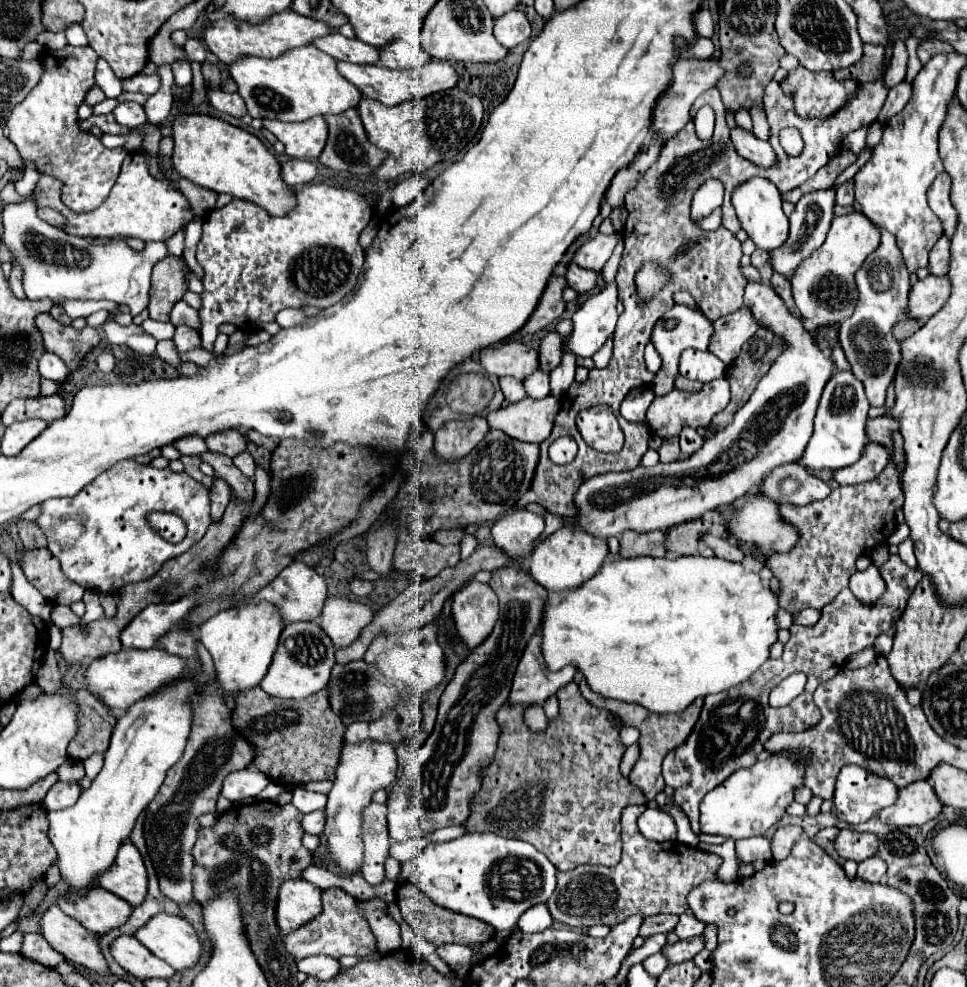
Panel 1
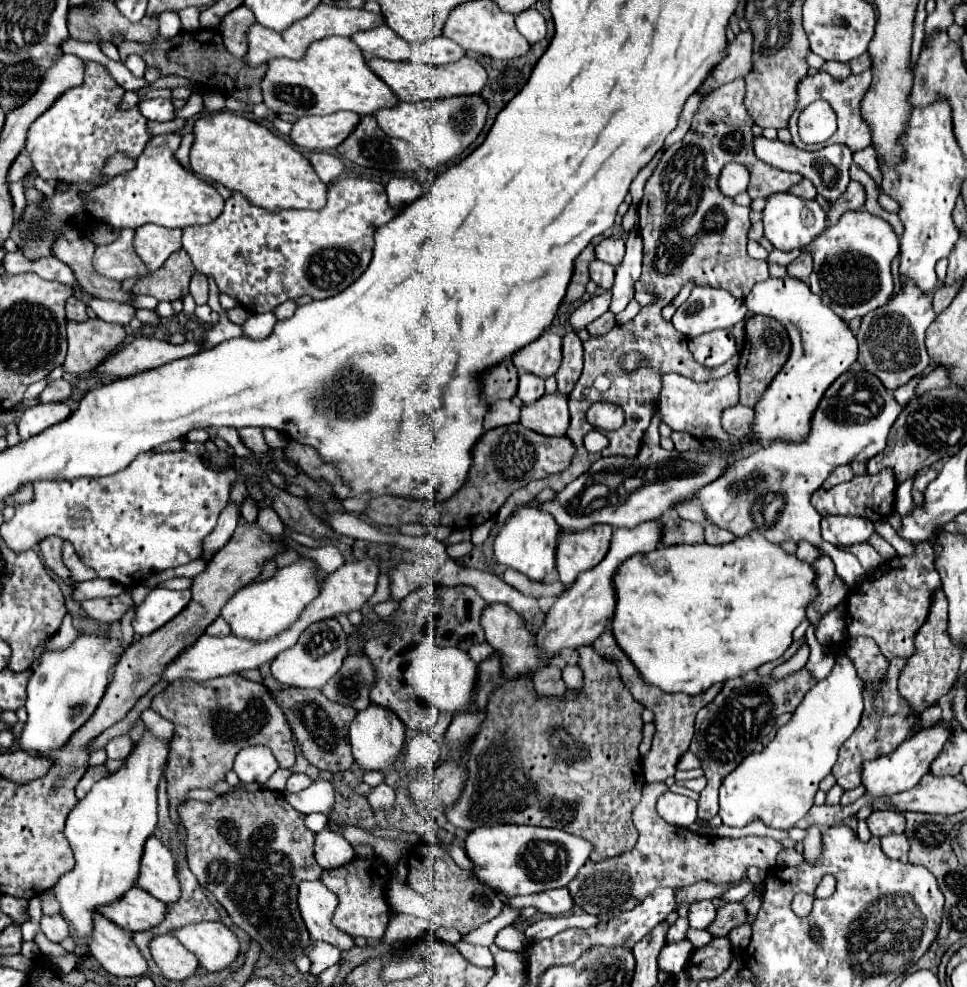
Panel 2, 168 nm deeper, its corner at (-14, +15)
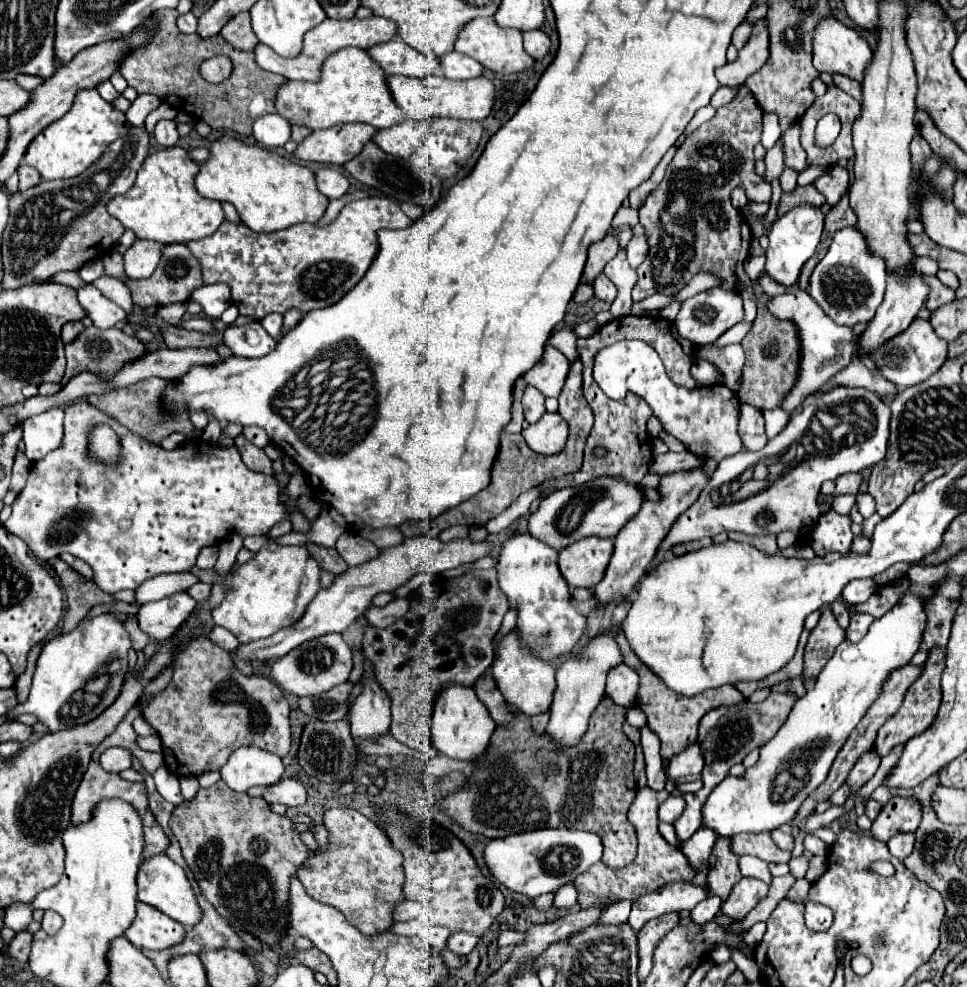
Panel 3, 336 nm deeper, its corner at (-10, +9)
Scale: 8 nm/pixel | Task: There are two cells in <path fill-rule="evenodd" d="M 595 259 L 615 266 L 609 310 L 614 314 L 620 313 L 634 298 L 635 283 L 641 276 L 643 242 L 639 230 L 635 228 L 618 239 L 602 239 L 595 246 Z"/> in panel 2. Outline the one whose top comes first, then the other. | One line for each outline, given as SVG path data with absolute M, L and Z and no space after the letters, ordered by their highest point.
M633 229L624 237L625 255L615 266L613 285L610 288L610 312L617 314L628 306L635 295L635 283L640 279L643 262L643 242L638 229Z
M606 237L595 246L595 259L606 264L618 266L625 255L625 240L622 238Z

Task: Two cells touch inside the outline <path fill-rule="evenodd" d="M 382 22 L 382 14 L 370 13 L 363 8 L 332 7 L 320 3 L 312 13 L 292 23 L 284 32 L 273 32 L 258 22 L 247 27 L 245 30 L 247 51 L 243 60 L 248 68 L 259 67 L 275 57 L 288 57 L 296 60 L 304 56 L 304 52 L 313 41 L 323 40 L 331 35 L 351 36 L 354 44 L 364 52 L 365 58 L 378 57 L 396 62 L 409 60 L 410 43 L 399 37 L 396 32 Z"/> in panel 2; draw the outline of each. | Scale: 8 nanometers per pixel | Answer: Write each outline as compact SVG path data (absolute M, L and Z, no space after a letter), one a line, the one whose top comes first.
M320 3L312 13L292 23L284 32L273 32L273 30L265 28L258 22L247 27L247 30L245 30L247 51L243 60L248 68L259 67L270 62L271 59L275 59L275 57L288 57L296 60L304 56L304 52L313 41L323 40L323 38L331 35L352 36L356 32L371 29L371 27L382 22L382 14L370 13L363 8L332 7Z
M383 23L371 29L356 32L351 38L354 44L364 52L365 58L378 57L396 62L409 60L410 43Z

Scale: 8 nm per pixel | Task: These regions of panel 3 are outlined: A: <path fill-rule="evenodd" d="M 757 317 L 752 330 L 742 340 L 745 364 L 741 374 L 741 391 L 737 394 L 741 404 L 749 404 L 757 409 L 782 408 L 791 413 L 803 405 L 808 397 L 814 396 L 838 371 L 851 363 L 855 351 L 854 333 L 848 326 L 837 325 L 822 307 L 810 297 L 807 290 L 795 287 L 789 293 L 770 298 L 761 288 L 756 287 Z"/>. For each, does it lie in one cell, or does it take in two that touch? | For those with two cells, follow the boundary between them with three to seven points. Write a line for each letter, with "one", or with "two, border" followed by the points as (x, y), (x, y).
A: two, border (771, 298), (766, 307), (777, 318), (794, 323), (800, 344), (798, 376), (781, 407)

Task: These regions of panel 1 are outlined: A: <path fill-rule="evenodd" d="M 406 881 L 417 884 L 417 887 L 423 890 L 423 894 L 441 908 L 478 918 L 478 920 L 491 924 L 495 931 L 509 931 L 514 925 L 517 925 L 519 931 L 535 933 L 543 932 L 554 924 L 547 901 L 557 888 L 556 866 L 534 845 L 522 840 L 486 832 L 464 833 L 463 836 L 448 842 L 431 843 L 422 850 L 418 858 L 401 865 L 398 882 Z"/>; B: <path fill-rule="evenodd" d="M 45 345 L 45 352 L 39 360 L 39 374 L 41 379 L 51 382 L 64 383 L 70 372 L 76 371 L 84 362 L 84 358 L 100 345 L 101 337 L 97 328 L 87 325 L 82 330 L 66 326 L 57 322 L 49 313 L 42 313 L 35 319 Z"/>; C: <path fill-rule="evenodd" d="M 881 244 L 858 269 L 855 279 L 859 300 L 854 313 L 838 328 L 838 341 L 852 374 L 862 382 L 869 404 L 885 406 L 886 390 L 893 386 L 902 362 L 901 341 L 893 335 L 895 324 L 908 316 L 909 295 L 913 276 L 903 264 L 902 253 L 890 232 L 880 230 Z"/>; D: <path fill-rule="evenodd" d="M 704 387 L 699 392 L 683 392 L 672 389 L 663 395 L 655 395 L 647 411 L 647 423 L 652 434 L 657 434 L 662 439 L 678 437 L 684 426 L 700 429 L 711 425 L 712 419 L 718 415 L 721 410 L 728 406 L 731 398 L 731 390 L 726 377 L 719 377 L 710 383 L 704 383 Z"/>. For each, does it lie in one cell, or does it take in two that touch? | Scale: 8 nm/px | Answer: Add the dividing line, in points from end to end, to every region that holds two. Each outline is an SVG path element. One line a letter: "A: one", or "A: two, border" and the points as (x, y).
A: two, border (546, 903), (538, 903), (535, 906), (528, 907), (517, 919), (517, 924)
B: two, border (45, 351), (54, 353), (67, 367), (69, 372)
C: one
D: one

